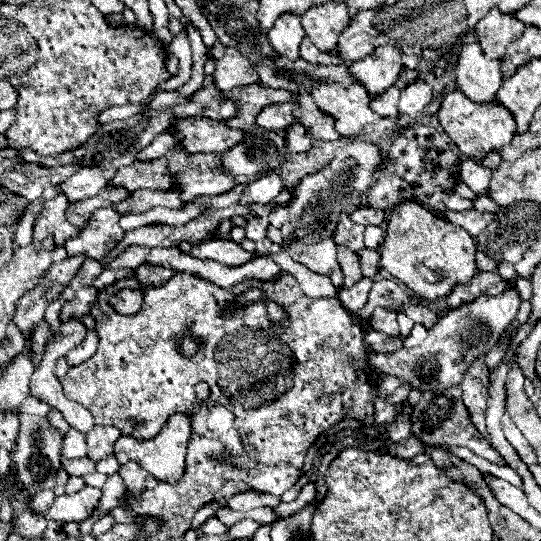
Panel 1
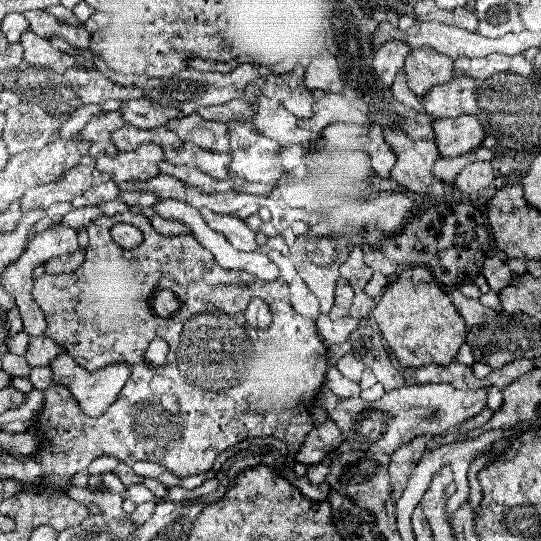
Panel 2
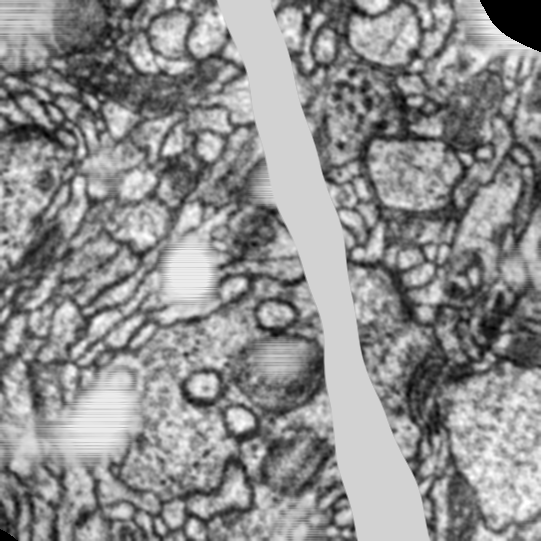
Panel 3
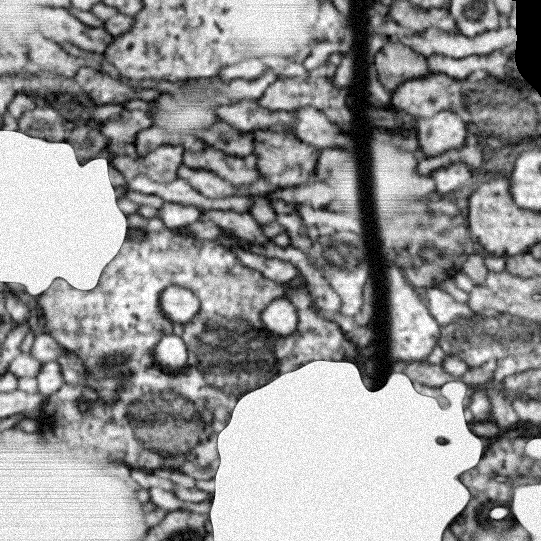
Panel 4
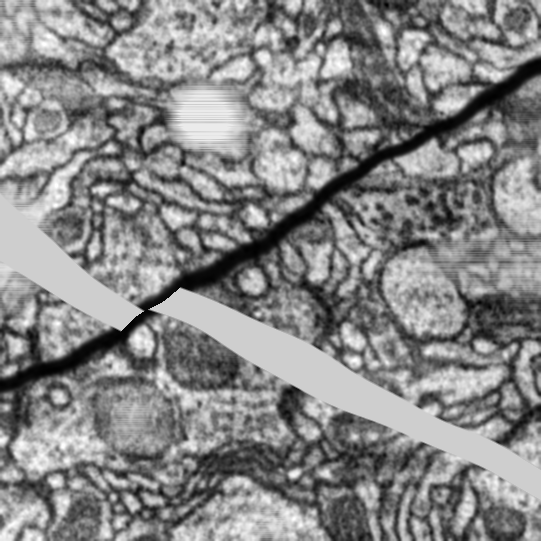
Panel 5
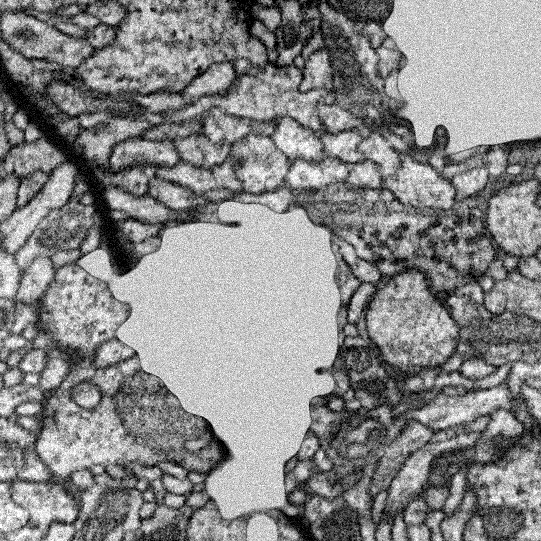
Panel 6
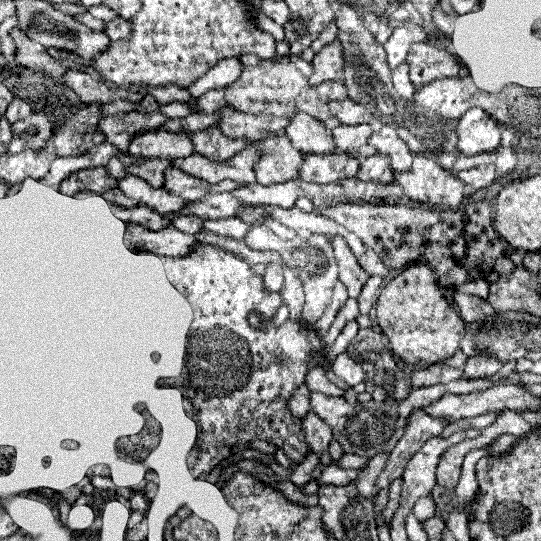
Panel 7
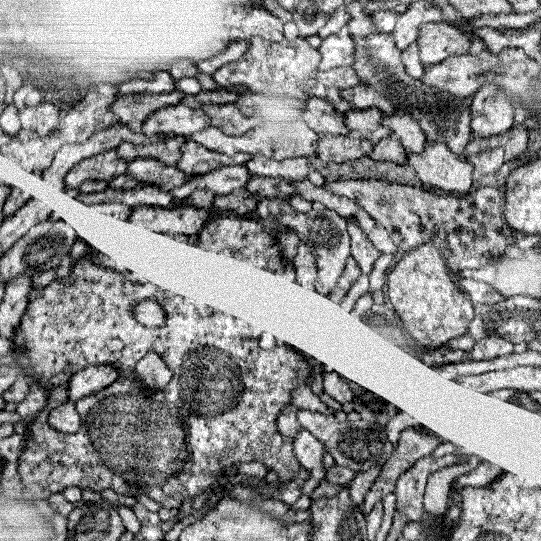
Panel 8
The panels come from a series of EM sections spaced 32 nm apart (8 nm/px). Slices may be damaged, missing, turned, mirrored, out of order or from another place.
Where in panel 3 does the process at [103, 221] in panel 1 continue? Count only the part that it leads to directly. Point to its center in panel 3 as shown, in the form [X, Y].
[68, 326]

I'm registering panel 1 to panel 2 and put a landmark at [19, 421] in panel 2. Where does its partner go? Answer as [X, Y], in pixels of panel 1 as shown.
[108, 515]

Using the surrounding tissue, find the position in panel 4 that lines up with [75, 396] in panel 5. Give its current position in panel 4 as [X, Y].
[101, 404]

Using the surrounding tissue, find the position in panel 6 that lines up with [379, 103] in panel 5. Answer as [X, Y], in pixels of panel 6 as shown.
[358, 109]

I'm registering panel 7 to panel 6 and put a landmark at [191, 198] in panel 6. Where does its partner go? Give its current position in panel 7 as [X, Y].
[205, 188]

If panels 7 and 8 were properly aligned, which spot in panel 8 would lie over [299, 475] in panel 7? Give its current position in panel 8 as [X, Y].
[291, 491]

